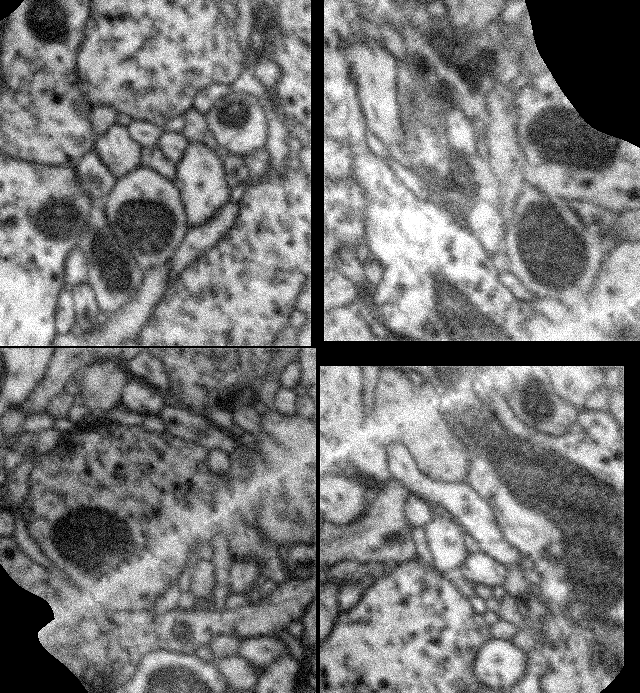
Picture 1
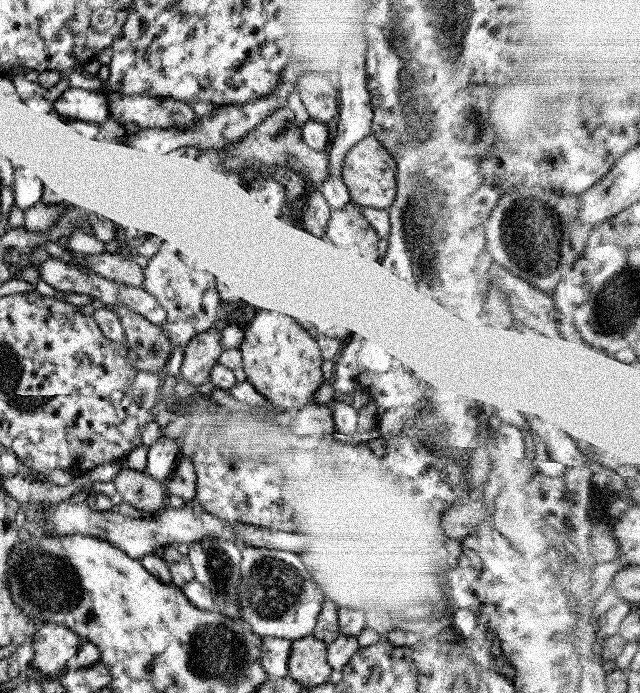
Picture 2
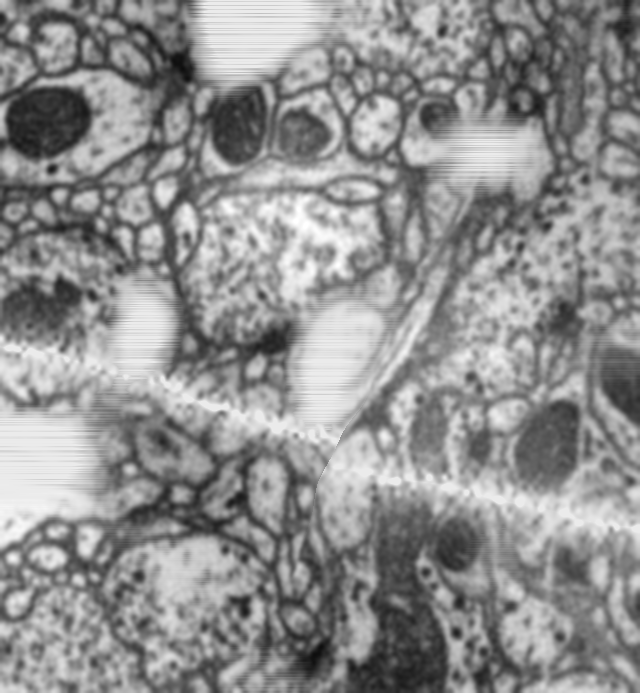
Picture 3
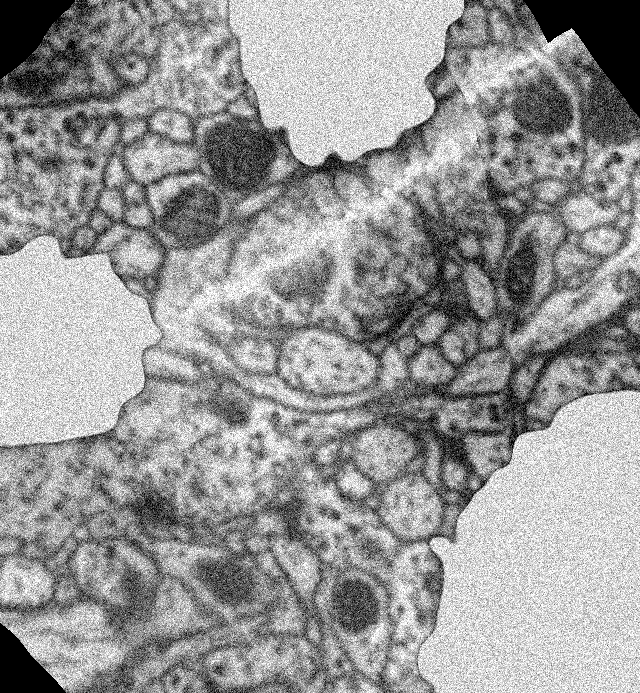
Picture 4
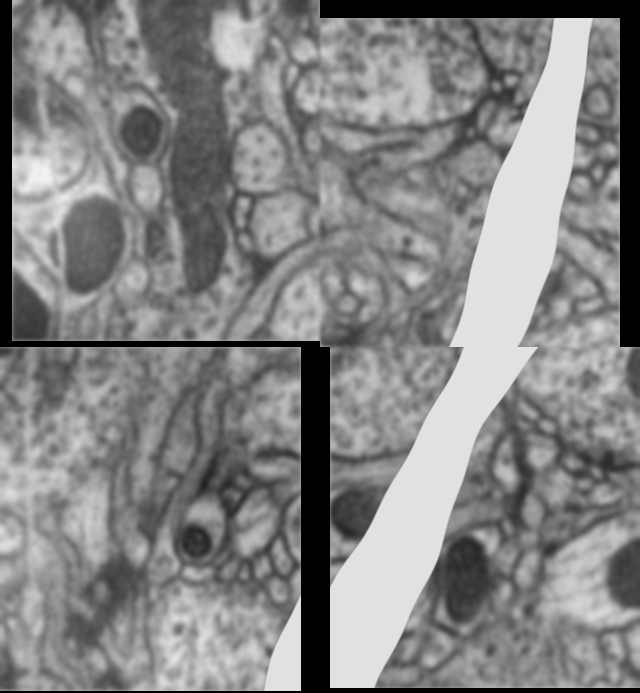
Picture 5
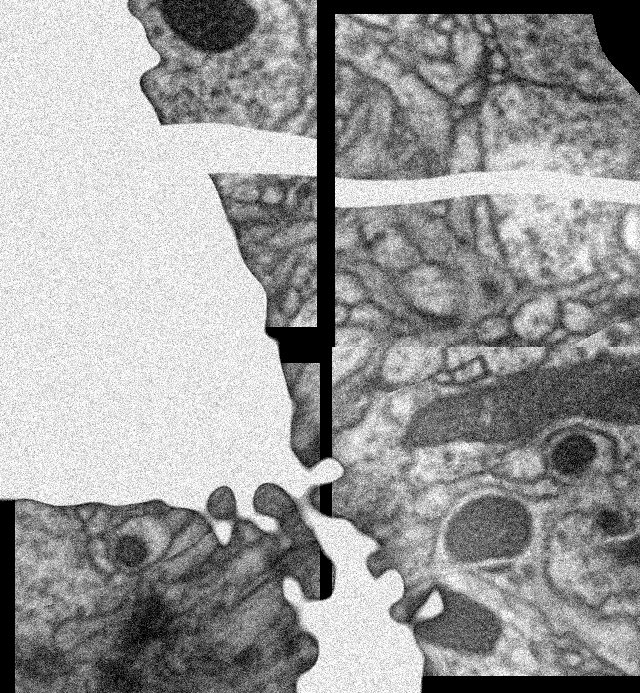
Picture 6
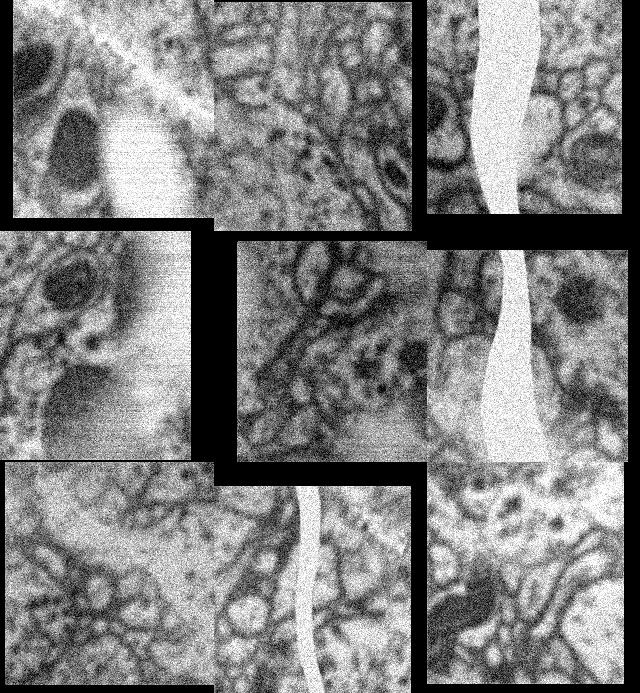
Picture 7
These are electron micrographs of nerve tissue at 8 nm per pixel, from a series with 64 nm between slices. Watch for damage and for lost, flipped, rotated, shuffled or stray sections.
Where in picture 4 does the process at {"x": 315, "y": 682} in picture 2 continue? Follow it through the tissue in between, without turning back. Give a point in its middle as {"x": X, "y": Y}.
{"x": 148, "y": 158}

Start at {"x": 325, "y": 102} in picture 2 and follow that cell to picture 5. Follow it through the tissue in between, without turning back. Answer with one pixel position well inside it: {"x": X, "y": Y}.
{"x": 311, "y": 95}

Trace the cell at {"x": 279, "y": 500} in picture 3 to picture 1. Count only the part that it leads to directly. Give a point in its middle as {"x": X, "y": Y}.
{"x": 342, "y": 500}

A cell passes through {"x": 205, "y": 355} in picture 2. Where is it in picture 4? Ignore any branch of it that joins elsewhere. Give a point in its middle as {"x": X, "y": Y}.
{"x": 427, "y": 367}

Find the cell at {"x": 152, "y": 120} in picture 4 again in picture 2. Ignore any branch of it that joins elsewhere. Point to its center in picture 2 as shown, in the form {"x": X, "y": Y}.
{"x": 276, "y": 652}

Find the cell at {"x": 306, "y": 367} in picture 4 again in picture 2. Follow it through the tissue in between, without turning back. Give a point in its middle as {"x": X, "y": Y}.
{"x": 281, "y": 361}

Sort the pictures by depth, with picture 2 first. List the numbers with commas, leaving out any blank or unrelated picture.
2, 1, 6, 5, 3, 7, 4

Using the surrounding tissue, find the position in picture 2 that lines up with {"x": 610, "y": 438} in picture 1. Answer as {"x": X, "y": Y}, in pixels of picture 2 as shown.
{"x": 508, "y": 43}

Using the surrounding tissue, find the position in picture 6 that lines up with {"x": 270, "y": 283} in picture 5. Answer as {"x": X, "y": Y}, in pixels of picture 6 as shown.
{"x": 358, "y": 380}

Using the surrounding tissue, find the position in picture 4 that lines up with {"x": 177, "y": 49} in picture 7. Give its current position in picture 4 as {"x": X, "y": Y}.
{"x": 215, "y": 428}

